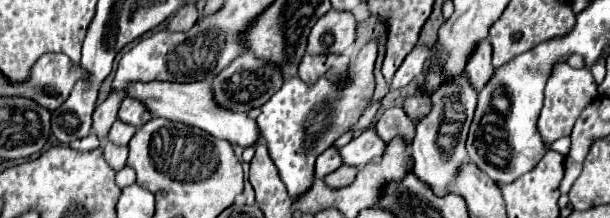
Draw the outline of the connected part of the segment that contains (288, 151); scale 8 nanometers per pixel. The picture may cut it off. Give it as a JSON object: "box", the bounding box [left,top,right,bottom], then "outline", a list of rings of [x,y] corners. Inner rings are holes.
{"box":[257,42,377,198],"outline":[[[369,42],[359,52],[359,56],[351,62],[351,72],[353,72],[351,86],[341,88],[337,84],[331,84],[325,76],[315,84],[307,84],[300,78],[293,78],[284,82],[275,96],[261,108],[257,126],[267,142],[271,160],[275,162],[279,176],[285,182],[291,198],[297,198],[311,186],[317,156],[325,152],[341,134],[345,134],[357,122],[357,110],[361,116],[363,108],[371,100],[373,86],[375,86],[373,80],[375,58],[377,58],[377,44]],[[311,112],[325,112],[325,116],[323,116],[323,124],[319,122],[321,116],[317,118],[317,124],[309,124],[309,146],[307,146],[307,120],[309,120],[307,116],[311,116]]]}

